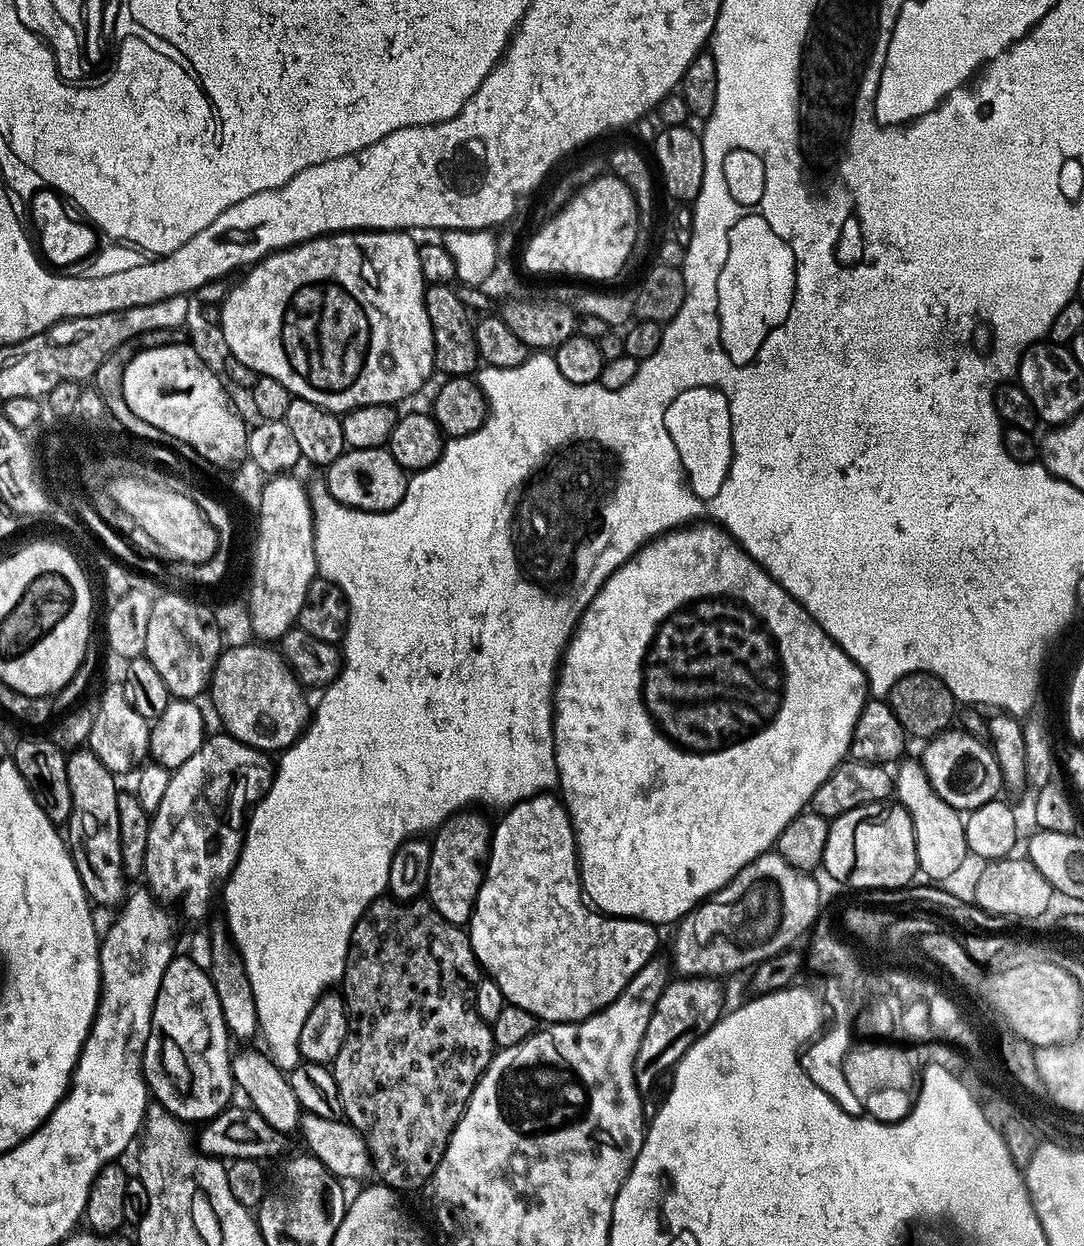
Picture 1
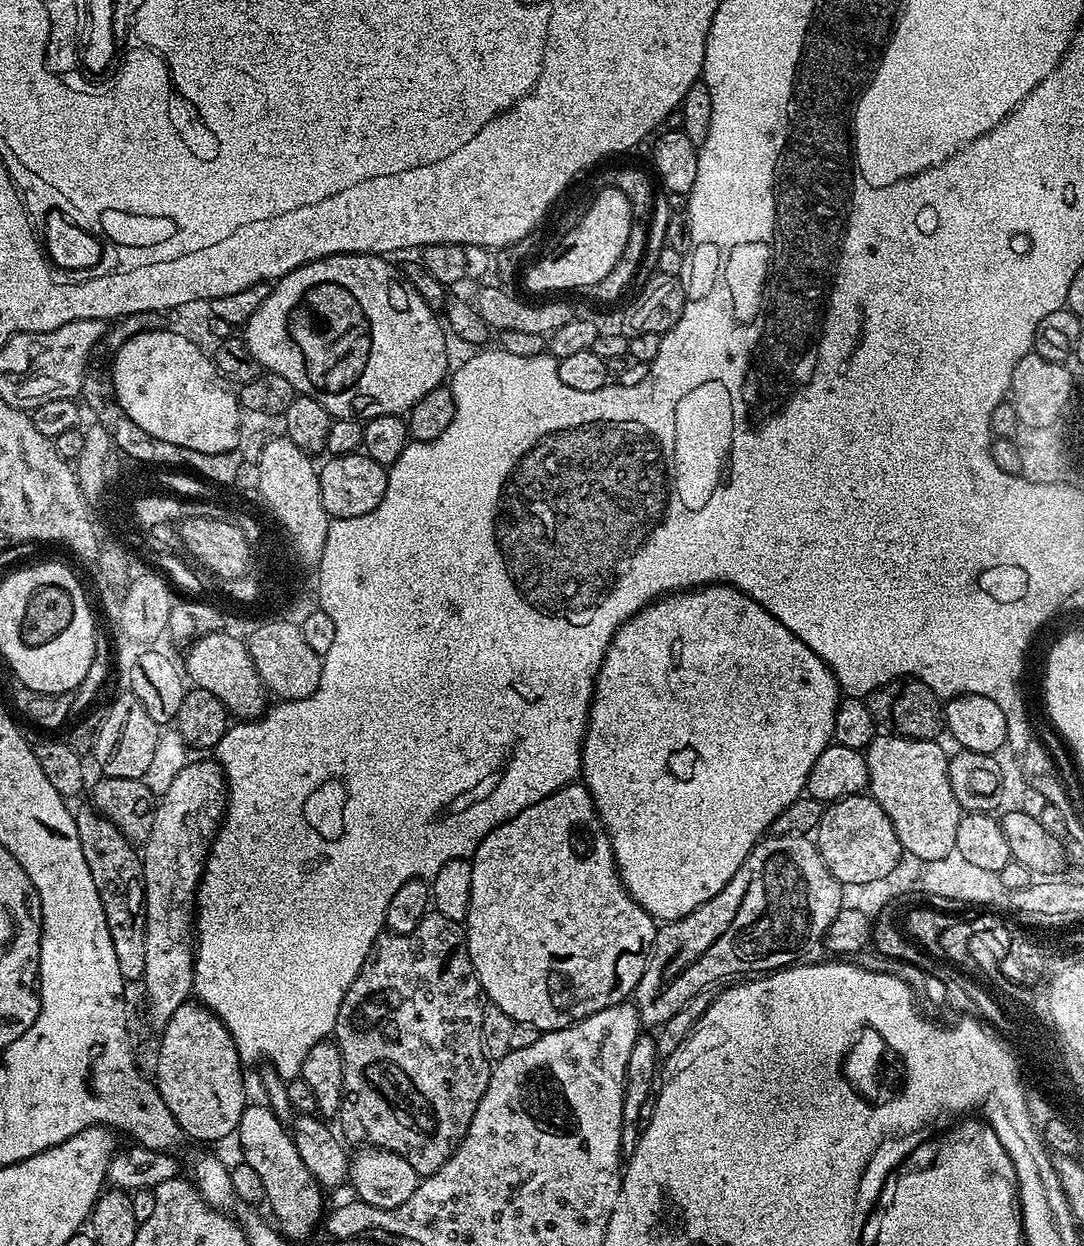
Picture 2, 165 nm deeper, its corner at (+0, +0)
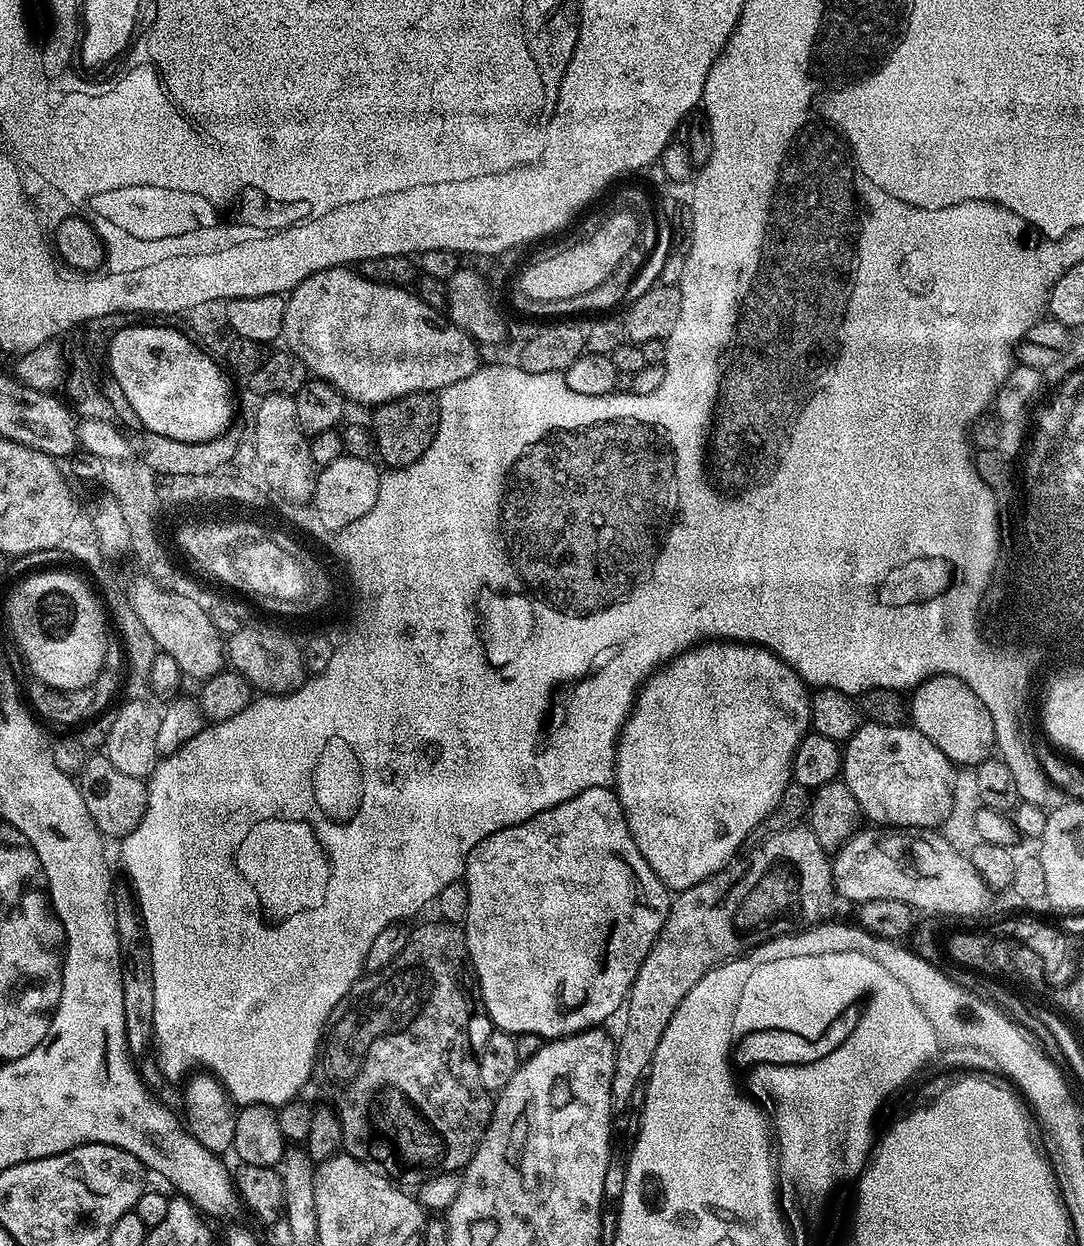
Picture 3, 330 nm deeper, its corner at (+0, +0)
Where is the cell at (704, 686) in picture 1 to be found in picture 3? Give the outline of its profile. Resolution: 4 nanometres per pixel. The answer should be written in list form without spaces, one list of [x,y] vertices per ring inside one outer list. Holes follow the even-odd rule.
[[[700,642],[672,656],[640,685],[636,702],[624,721],[624,727],[620,729],[620,739],[616,741],[614,791],[620,799],[624,820],[634,838],[634,846],[638,846],[642,858],[650,862],[650,870],[654,870],[654,874],[658,874],[660,881],[667,884],[669,889],[689,888],[727,868],[745,847],[744,839],[759,824],[761,827],[767,821],[774,806],[778,806],[778,798],[782,798],[782,790],[786,790],[792,780],[794,754],[802,738],[810,731],[811,705],[809,685],[801,680],[800,675],[769,648],[751,642]]]

